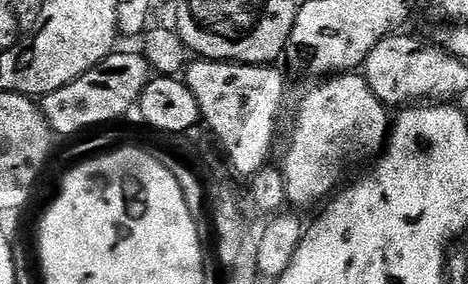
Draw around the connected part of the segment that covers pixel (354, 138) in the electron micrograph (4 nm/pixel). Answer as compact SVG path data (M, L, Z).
M339 73L319 83L322 84L312 88L298 107L294 136L286 160L280 163L286 176L287 200L298 207L321 204L339 190L346 167L358 162L369 164L381 155L392 126L391 112L372 93L365 74Z

